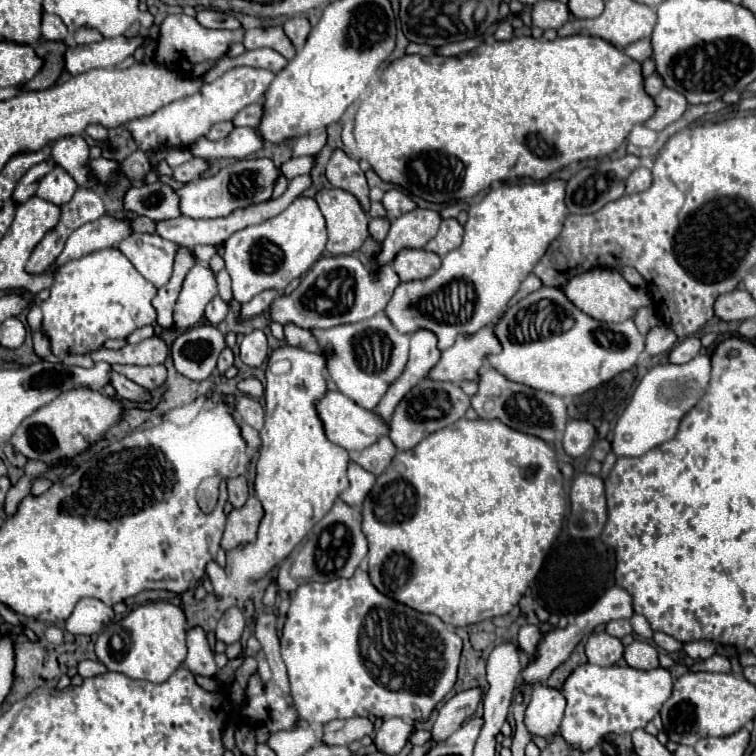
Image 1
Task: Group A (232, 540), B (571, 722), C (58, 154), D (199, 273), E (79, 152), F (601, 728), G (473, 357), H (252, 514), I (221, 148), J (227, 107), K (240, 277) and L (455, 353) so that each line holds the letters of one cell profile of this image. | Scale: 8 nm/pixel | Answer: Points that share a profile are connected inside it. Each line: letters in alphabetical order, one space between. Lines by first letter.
A H
B F
C E
D
G L
I
J
K

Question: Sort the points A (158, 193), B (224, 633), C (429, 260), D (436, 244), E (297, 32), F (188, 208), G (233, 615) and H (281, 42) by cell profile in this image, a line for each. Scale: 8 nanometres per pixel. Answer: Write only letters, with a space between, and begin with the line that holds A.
A
B G
C
D
E
F
H

